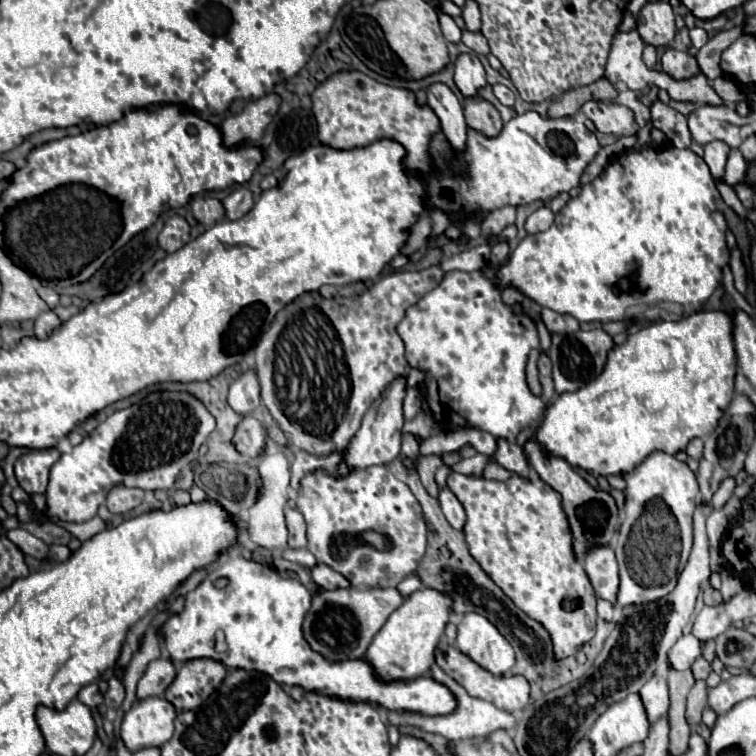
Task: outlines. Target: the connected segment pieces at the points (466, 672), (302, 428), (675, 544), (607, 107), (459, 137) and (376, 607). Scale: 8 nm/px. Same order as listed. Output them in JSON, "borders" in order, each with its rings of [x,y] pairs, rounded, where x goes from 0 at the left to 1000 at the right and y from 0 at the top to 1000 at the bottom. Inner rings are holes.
{"borders":[[[[582,853],[577,858],[577,877],[598,896],[603,898],[624,922],[632,922],[632,925],[640,925],[640,927],[648,927],[653,930],[659,938],[667,938],[672,943],[677,940],[688,940],[698,933],[701,927],[701,903],[693,893],[651,893],[648,888],[638,885],[632,877],[627,877],[622,869],[616,869],[606,856],[601,853]]],[[[571,353],[571,356],[561,356],[561,358],[524,358],[524,361],[516,361],[509,364],[497,372],[491,380],[488,380],[479,390],[471,390],[471,393],[442,393],[442,396],[429,396],[423,393],[418,385],[413,388],[402,388],[397,390],[394,396],[389,396],[386,401],[381,401],[362,422],[362,427],[357,430],[357,435],[347,443],[347,448],[341,451],[336,467],[339,467],[339,496],[341,496],[341,504],[344,504],[344,515],[347,515],[347,533],[354,538],[357,549],[362,552],[362,557],[368,560],[368,565],[384,578],[386,589],[392,589],[394,594],[402,594],[418,604],[431,604],[437,602],[437,597],[442,594],[458,594],[463,589],[463,581],[471,575],[476,560],[479,560],[479,549],[487,544],[487,538],[495,533],[495,528],[500,528],[500,522],[505,522],[505,517],[521,504],[526,501],[526,496],[534,496],[537,491],[537,472],[534,472],[534,454],[532,448],[526,446],[524,440],[524,430],[529,427],[529,422],[534,419],[537,409],[548,401],[553,401],[566,385],[571,385],[582,372],[585,372],[585,364],[587,358],[582,353]],[[407,528],[407,546],[394,546],[397,536]]],[[[865,597],[857,602],[836,626],[828,628],[828,676],[825,676],[825,692],[820,697],[820,710],[812,724],[815,742],[820,750],[820,779],[812,803],[831,803],[844,798],[862,798],[865,792],[881,790],[897,771],[897,761],[905,753],[913,724],[915,724],[915,679],[921,673],[923,660],[923,636],[918,626],[910,620],[907,612],[897,610],[889,602],[881,602],[876,597]],[[878,663],[897,663],[897,684],[881,671]]],[[[778,134],[770,142],[770,149],[788,165],[794,176],[807,176],[815,181],[825,179],[844,179],[847,168],[839,157],[839,149],[825,142],[807,134]]],[[[577,110],[566,118],[566,139],[582,157],[585,173],[595,187],[598,197],[611,202],[616,197],[619,165],[614,160],[614,147],[606,128],[590,112]]],[[[442,779],[426,782],[413,792],[413,803],[402,819],[402,843],[410,856],[434,874],[458,874],[481,869],[495,840],[511,824],[519,808],[532,800],[534,790],[526,779]]]]}

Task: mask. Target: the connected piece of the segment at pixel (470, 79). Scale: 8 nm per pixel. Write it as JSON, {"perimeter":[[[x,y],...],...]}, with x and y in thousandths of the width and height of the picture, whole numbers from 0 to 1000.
{"perimeter":[[[608,73],[601,83],[603,115],[614,128],[627,128],[638,115],[643,115],[643,94],[630,73]]]}

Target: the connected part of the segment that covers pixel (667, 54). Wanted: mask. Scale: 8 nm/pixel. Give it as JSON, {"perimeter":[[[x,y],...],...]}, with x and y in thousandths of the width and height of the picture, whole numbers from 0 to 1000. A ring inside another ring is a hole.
{"perimeter":[[[886,62],[878,67],[873,83],[876,83],[878,97],[884,97],[892,104],[913,104],[913,102],[926,97],[926,89],[913,70],[894,67],[894,65],[886,65]]]}

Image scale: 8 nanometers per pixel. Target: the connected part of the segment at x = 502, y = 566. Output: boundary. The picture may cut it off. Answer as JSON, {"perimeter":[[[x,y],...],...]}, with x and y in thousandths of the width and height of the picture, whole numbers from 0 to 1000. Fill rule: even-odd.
{"perimeter":[[[598,623],[593,628],[593,647],[611,665],[619,687],[614,694],[614,710],[624,737],[651,763],[651,769],[688,803],[698,816],[717,824],[733,851],[738,872],[751,869],[786,843],[788,829],[788,784],[775,763],[770,745],[759,737],[757,708],[751,700],[749,679],[741,665],[741,655],[722,642],[714,631],[693,634],[677,628],[672,636],[646,636],[640,631],[619,631]]]}

